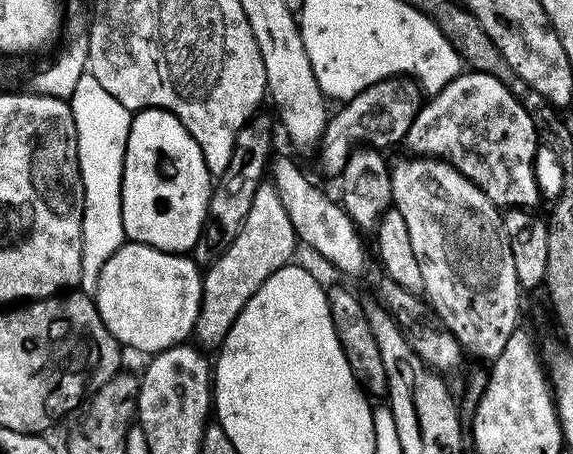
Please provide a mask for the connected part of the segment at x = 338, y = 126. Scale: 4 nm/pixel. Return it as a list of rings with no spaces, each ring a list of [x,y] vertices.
[[[388,80],[365,88],[357,96],[338,107],[339,111],[332,113],[323,130],[323,137],[317,143],[317,150],[323,153],[323,166],[335,176],[342,175],[347,158],[351,155],[353,143],[351,138],[360,138],[360,143],[366,144],[380,152],[387,152],[390,146],[395,146],[406,139],[409,128],[413,124],[415,114],[421,105],[421,90],[414,81]]]

